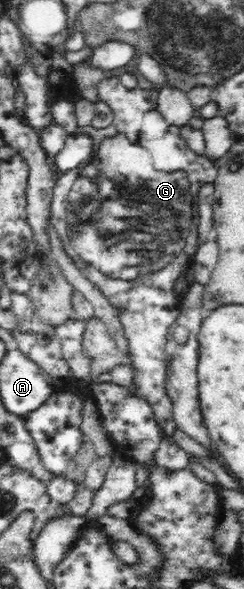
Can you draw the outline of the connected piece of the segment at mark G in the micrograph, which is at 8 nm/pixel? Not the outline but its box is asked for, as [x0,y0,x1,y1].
[50,55,227,436]

